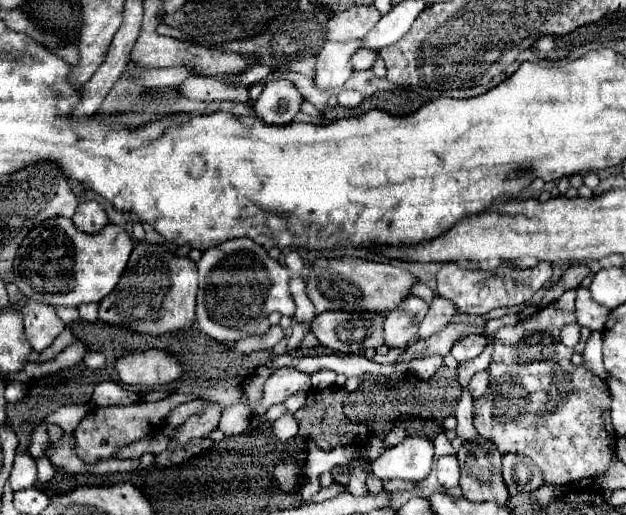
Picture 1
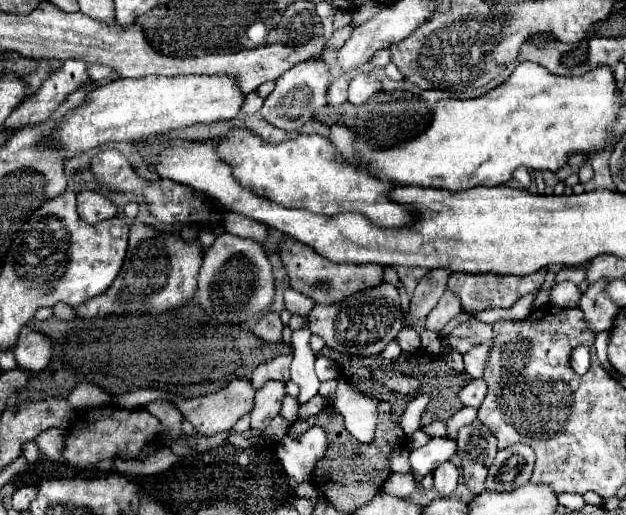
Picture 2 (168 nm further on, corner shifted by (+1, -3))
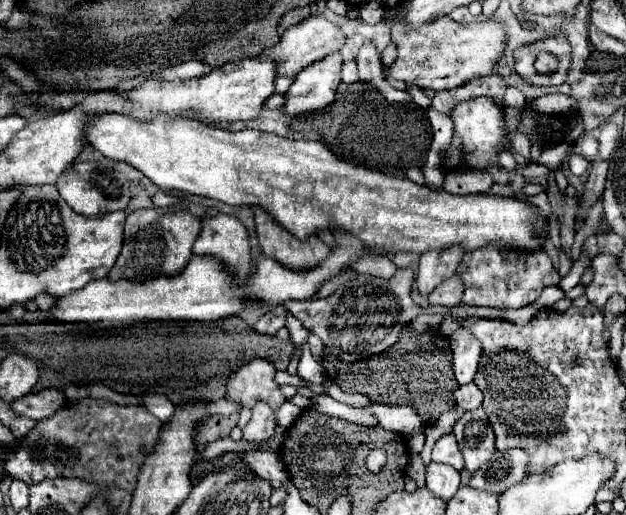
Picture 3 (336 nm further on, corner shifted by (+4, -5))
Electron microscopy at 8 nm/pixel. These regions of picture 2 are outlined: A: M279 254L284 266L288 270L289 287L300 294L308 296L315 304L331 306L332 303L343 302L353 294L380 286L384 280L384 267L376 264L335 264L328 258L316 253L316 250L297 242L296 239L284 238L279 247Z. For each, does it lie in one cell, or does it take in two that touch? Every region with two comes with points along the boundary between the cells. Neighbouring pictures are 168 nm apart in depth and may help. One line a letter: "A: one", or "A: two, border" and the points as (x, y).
A: one

